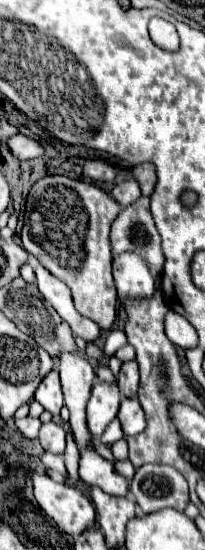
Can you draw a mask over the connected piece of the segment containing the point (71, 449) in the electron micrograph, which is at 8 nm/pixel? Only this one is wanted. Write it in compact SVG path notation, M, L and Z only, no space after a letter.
M67 429L67 447L65 447L63 457L65 457L65 465L67 465L67 471L69 471L69 477L73 481L77 481L77 477L79 477L77 475L77 467L79 467L79 447L77 447L77 443L73 439L71 429Z

